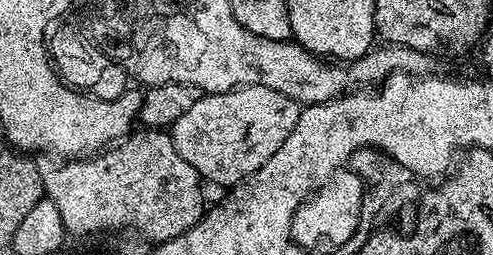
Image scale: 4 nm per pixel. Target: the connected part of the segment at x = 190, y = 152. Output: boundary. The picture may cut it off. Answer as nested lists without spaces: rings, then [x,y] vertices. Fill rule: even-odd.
[[[238,86],[219,94],[203,93],[202,98],[169,127],[168,133],[176,152],[196,168],[201,178],[229,188],[246,181],[288,140],[288,132],[296,128],[299,109],[299,103],[282,91]]]

